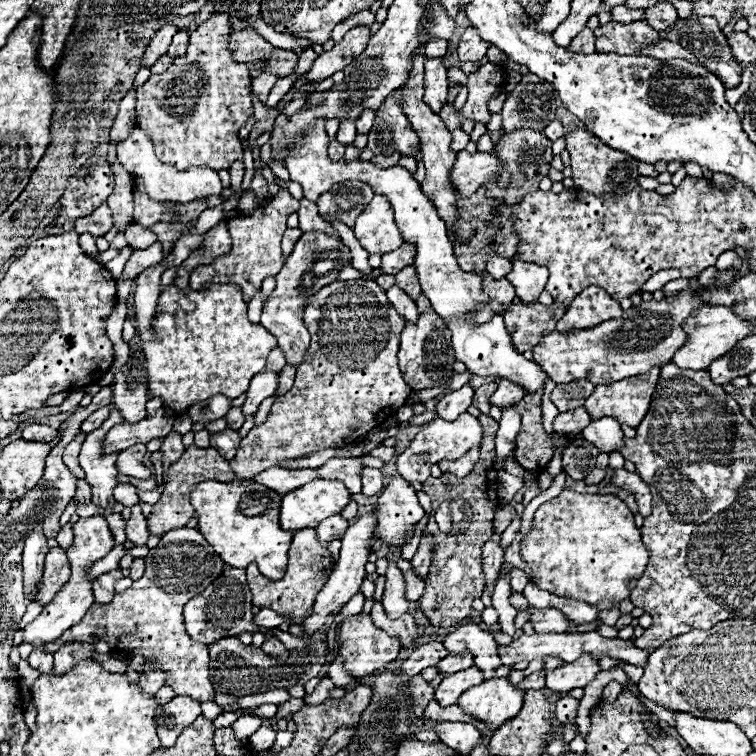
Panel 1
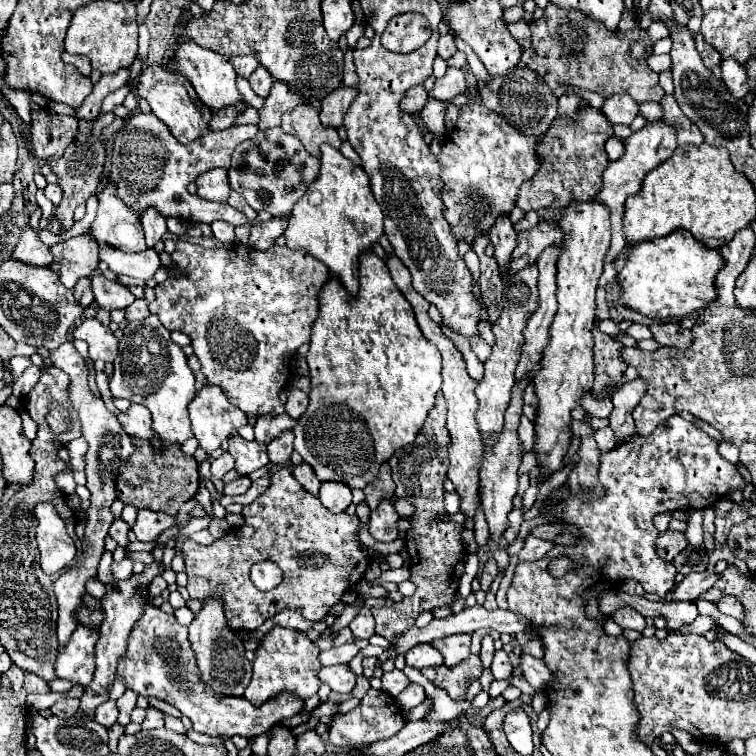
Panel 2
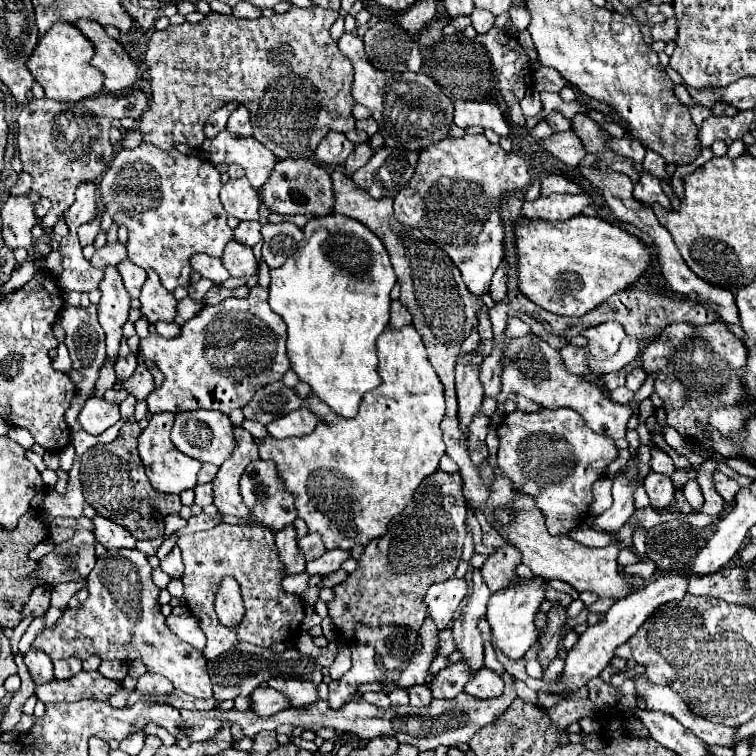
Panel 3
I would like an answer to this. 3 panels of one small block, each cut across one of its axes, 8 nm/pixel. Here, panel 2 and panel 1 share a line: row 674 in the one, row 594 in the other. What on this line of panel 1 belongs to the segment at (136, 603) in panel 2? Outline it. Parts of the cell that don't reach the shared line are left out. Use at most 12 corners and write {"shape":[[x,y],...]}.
{"shape":[[112,570],[92,582],[94,602],[108,604],[114,598],[114,582],[122,570]]}

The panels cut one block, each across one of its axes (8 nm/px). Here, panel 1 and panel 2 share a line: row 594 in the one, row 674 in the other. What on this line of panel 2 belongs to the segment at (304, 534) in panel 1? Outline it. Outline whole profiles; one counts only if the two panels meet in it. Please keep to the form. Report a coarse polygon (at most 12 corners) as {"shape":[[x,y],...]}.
{"shape":[[274,626],[256,650],[244,698],[254,706],[320,688],[320,650]]}

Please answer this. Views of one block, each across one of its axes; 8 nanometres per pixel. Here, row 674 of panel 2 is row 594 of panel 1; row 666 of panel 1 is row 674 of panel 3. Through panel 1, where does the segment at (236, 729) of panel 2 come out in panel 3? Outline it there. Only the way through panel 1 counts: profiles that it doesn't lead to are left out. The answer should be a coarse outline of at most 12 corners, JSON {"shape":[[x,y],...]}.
{"shape":[[108,550],[88,600],[34,646],[140,660],[212,698],[206,658],[164,624],[140,550]]}

